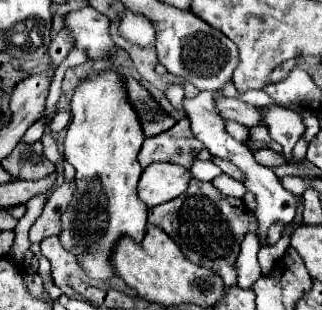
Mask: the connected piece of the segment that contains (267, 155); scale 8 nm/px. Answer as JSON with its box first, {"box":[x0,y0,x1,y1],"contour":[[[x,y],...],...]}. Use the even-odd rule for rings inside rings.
{"box":[254,148,286,168],"contour":[[[270,148],[256,150],[256,152],[254,152],[254,158],[256,158],[260,164],[268,166],[268,168],[272,168],[272,166],[280,166],[280,164],[286,162],[284,156],[280,156],[278,152],[274,152],[274,150],[270,150]]]}

